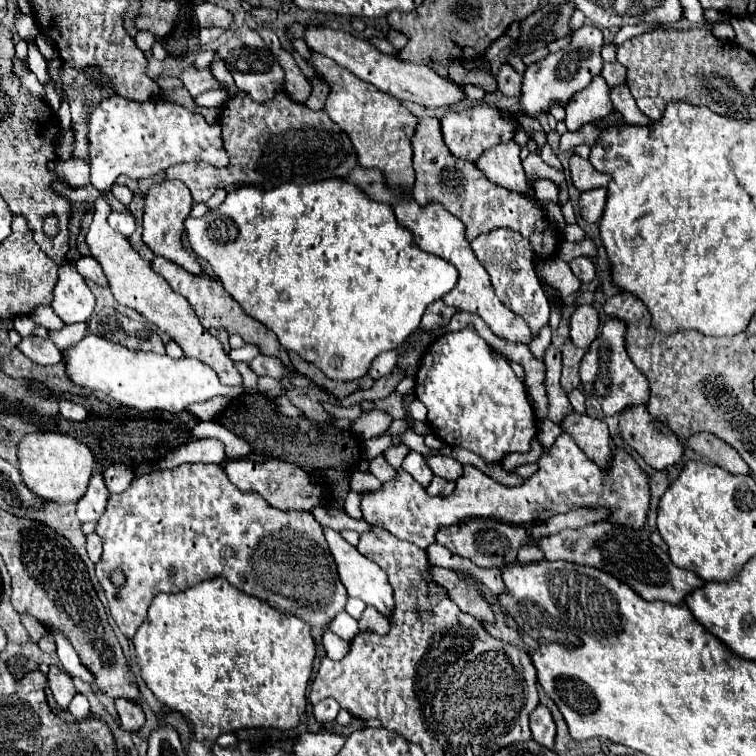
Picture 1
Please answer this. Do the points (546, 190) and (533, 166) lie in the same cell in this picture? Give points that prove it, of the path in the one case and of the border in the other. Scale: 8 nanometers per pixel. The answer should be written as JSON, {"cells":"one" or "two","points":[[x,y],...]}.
{"cells":"two","points":[[533,190],[534,183],[536,183],[536,181],[555,181],[559,185],[559,188],[561,189],[561,193],[559,196],[559,205]]}

